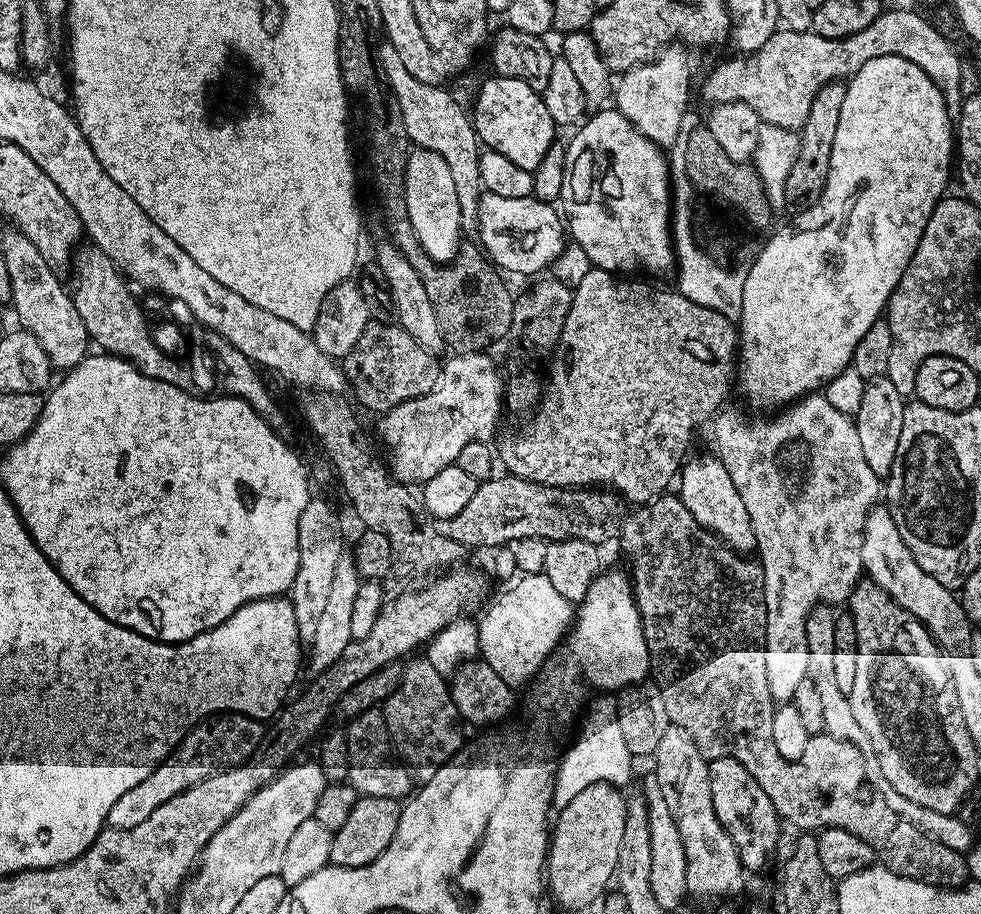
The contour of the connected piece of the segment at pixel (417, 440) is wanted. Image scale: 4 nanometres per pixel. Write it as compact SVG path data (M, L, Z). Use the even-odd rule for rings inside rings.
M487 351L482 352L462 352L449 355L448 361L443 361L440 369L440 376L436 380L436 385L426 394L418 398L410 398L398 406L394 406L390 411L383 413L380 424L380 432L384 435L384 444L388 447L387 467L393 476L401 484L409 486L422 486L438 470L446 470L453 467L462 454L465 446L470 446L470 442L479 440L488 442L493 438L496 427L500 424L500 411L505 411L504 393L506 391L506 380L496 369L494 361L488 357Z

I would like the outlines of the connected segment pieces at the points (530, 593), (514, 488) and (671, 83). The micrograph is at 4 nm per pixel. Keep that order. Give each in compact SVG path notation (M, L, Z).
M543 572L529 576L521 575L515 583L505 588L508 589L496 601L493 599L483 609L484 617L478 620L479 655L484 663L490 666L490 670L494 670L498 678L502 678L502 682L516 690L519 689L519 684L526 683L528 679L529 683L559 649L564 637L568 635L569 628L572 627L574 604L573 601L562 598L562 594L558 594L558 589L550 583L550 578L546 578Z
M511 474L493 475L492 479L477 483L474 490L474 498L470 498L470 502L466 502L466 506L462 510L458 510L458 514L454 514L454 518L450 518L446 522L446 534L454 542L464 545L468 550L473 548L488 548L487 550L495 550L501 545L512 545L518 538L542 538L546 541L554 540L581 540L582 542L590 542L597 546L604 546L607 540L615 541L620 535L620 528L624 524L626 515L626 504L623 499L615 491L601 490L599 487L593 486L591 488L555 488L554 486L546 486L538 482L530 482L526 478L518 478Z
M673 42L663 48L650 62L634 66L623 73L614 84L614 107L637 128L647 140L661 149L668 150L678 138L679 123L682 116L689 112L688 91L692 88L692 68L688 65L689 49L683 43Z

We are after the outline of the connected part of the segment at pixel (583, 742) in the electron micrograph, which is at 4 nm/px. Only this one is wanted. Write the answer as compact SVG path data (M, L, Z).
M600 694L592 704L576 741L558 760L556 769L556 785L552 791L552 802L557 809L562 809L570 802L570 798L578 798L582 790L595 784L614 784L624 786L632 776L634 757L626 750L626 738L622 735L622 726L616 721L616 700L611 695Z

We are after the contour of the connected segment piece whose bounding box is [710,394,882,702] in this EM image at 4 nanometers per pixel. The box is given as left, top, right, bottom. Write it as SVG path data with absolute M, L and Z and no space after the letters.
M809 394L787 405L783 410L772 414L777 414L777 416L772 416L769 420L751 420L750 417L743 416L738 409L727 408L717 412L710 424L712 436L716 439L714 452L720 457L722 466L726 466L726 474L730 474L730 482L734 482L734 490L738 490L738 494L742 494L742 503L746 505L746 511L750 513L750 522L754 522L755 551L758 553L758 563L764 570L764 601L766 602L764 649L766 650L766 678L769 680L770 694L773 701L792 702L798 684L810 676L808 647L806 646L806 618L809 612L820 605L843 605L865 575L862 562L862 538L864 537L866 518L872 509L877 507L879 500L876 499L879 496L881 499L882 480L881 477L874 474L874 470L870 470L870 465L867 464L866 458L862 454L862 445L858 439L855 419L852 416L842 414L840 410L834 410L834 406L830 406L827 395Z

